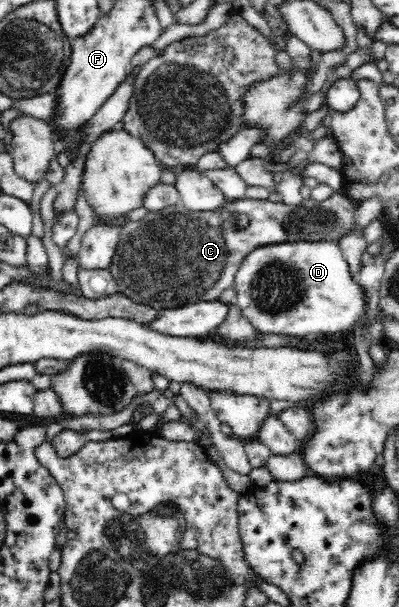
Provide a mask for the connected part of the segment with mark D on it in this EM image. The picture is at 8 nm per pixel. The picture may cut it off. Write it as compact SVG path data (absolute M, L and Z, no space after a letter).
M288 241L256 248L243 260L235 274L235 303L241 314L262 334L306 337L350 334L364 314L362 286L351 275L349 264L336 241Z

